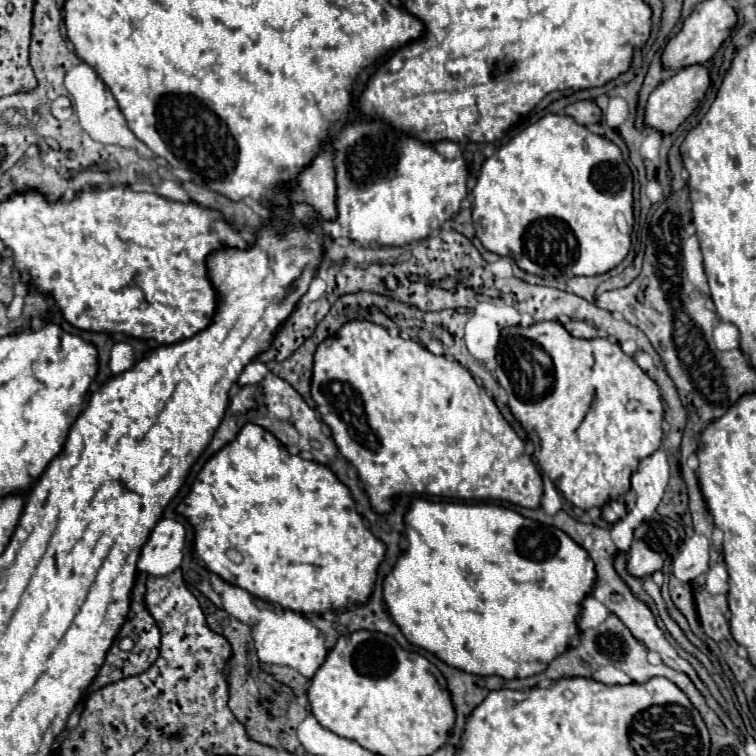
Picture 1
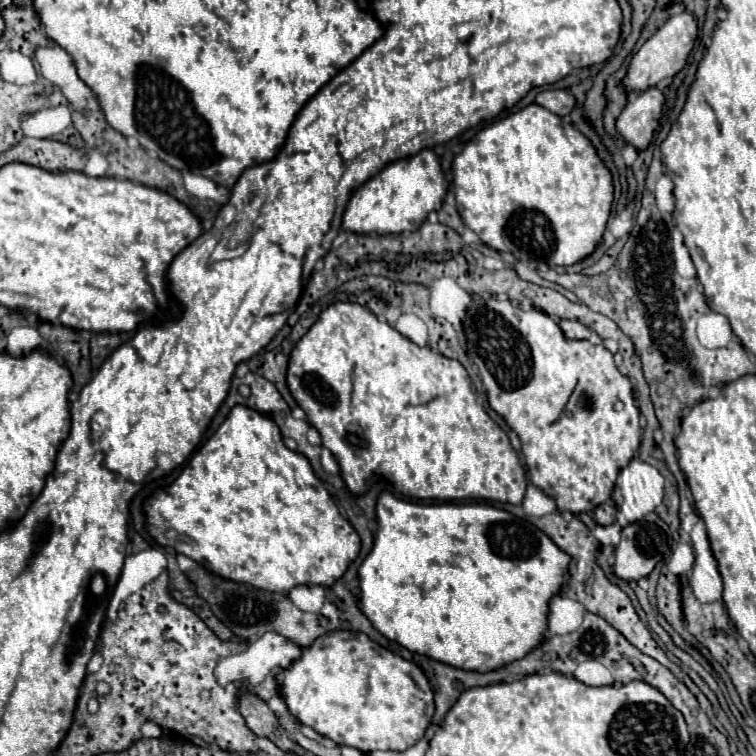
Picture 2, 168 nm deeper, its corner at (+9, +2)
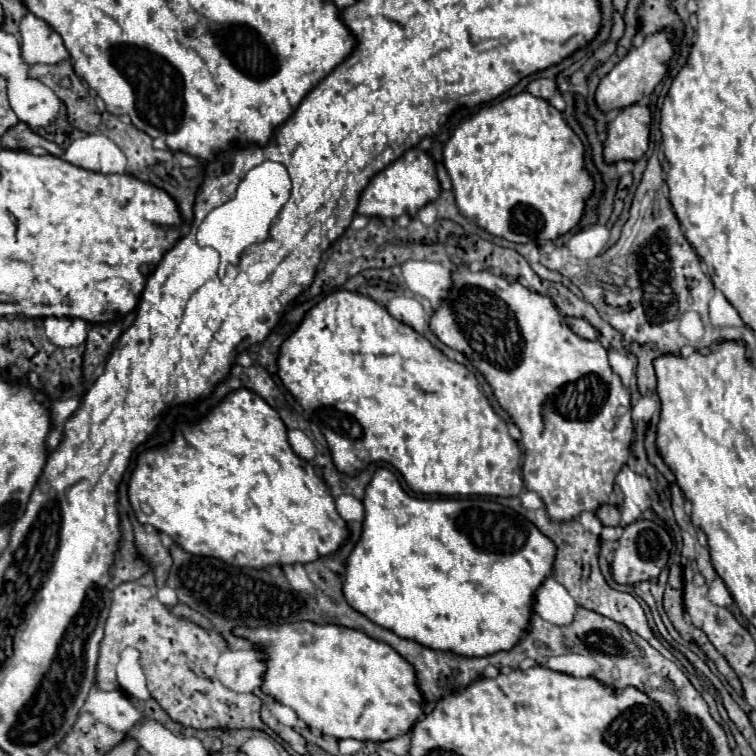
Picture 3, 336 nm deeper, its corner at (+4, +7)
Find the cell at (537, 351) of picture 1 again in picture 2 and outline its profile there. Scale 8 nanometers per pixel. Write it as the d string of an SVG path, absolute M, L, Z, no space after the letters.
M472 293L470 297L472 305L468 307L468 313L462 321L460 341L462 347L466 343L470 361L478 365L490 407L504 417L510 429L518 433L522 444L521 453L532 485L552 497L560 513L586 513L602 505L610 499L618 471L630 463L642 437L640 411L636 407L630 379L616 369L612 353L604 345L592 345L587 340L566 339L560 327L544 311L524 311L510 301L500 301L492 295Z

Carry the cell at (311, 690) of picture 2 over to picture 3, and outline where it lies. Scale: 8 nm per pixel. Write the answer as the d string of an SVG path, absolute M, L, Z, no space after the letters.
M269 624L265 628L235 628L233 634L245 636L265 646L267 672L261 690L273 696L277 702L293 708L297 716L307 722L309 728L317 728L323 734L343 738L355 738L363 742L387 742L397 736L409 734L417 720L423 716L423 694L417 684L417 672L403 656L399 656L389 644L367 636L361 630L335 626L335 624Z

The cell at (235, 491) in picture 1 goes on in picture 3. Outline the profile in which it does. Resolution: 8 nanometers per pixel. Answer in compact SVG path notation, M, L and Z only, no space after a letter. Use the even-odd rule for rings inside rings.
M241 388L237 392L231 392L217 408L211 410L211 414L197 422L197 424L179 424L181 434L179 438L175 438L169 446L159 448L159 450L147 450L139 456L137 466L133 470L133 476L129 480L129 502L133 502L133 510L137 514L137 520L141 524L151 524L155 530L169 534L183 550L195 554L195 556L209 556L209 558L217 558L225 564L231 566L239 566L239 568L255 568L255 570L263 570L263 568L273 568L277 566L291 566L291 564L309 564L315 562L323 556L331 556L335 554L349 538L349 530L345 520L337 514L335 510L335 500L327 488L327 484L315 474L313 466L309 462L305 462L303 458L299 458L289 442L287 442L287 428L283 424L283 420L279 418L279 414L257 394L249 392L247 388ZM143 506L151 508L151 514L143 512Z

